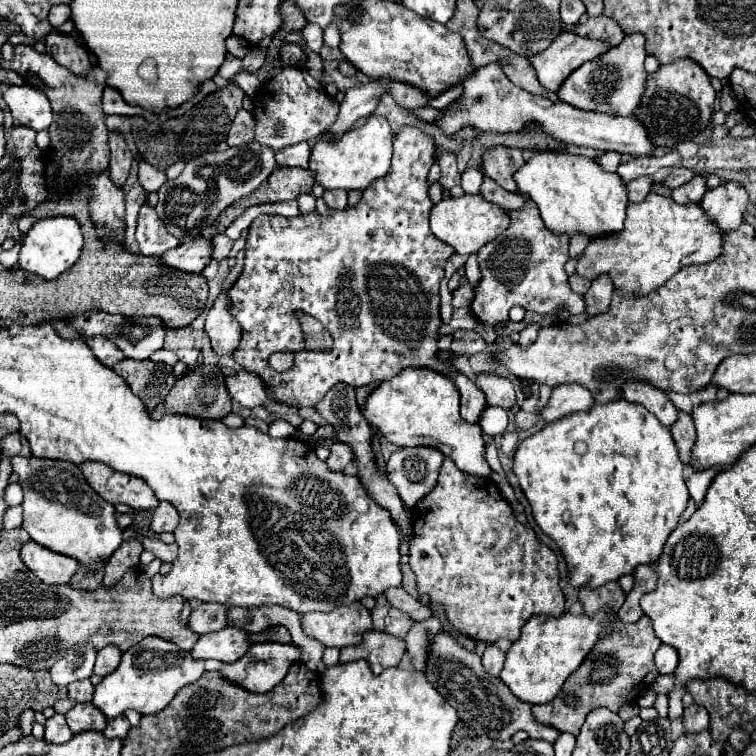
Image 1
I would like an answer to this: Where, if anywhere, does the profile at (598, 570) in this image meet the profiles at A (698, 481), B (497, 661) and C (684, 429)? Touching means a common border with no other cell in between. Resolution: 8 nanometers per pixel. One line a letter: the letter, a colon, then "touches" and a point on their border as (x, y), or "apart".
A: touches (686, 486)
B: apart
C: touches (677, 449)

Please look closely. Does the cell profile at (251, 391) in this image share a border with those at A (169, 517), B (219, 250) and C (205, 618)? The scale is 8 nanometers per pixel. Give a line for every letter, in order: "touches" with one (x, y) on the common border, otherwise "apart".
A: apart
B: apart
C: apart

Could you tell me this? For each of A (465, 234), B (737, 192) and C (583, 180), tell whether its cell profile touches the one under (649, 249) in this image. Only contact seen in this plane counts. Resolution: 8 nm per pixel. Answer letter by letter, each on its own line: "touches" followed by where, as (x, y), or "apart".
A: apart
B: touches (709, 219)
C: touches (619, 231)

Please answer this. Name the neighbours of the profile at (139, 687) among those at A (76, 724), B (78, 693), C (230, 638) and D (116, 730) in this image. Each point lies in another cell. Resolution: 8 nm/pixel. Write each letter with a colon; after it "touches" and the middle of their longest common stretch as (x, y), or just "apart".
A: touches (99, 709)
B: touches (93, 693)
C: touches (195, 657)
D: touches (115, 716)

